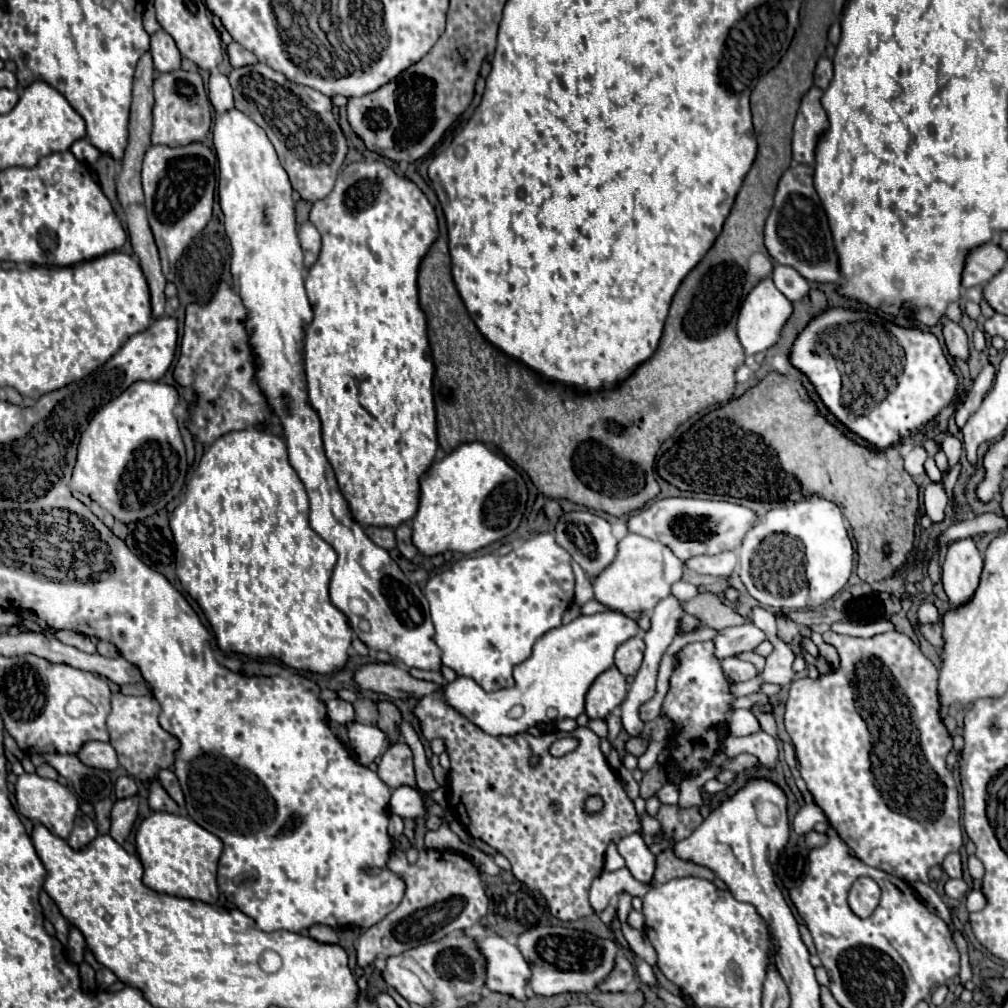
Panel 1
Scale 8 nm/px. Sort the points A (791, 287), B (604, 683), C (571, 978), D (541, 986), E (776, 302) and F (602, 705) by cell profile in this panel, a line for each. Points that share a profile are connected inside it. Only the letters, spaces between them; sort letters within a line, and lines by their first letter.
A
B F
C D
E

